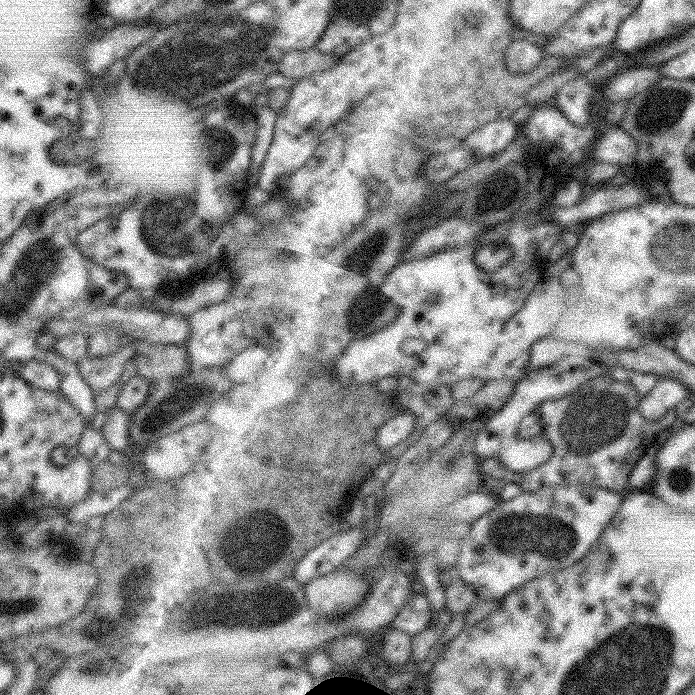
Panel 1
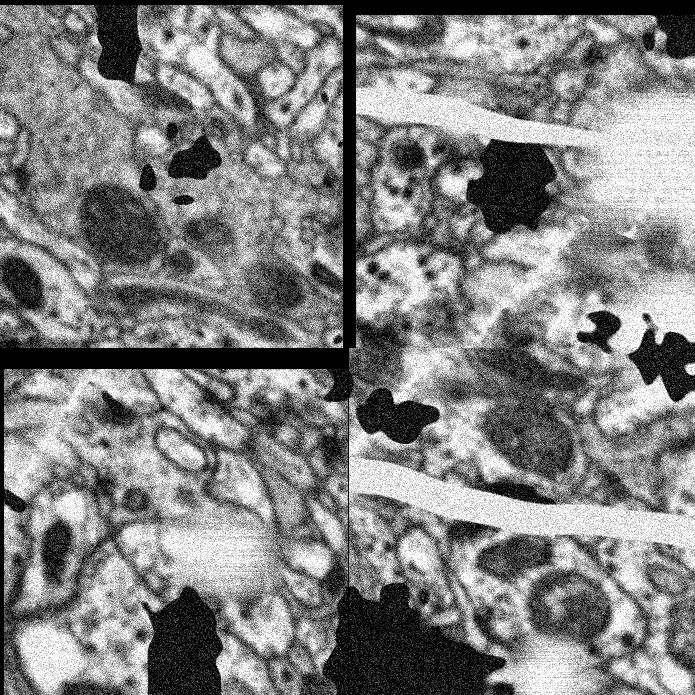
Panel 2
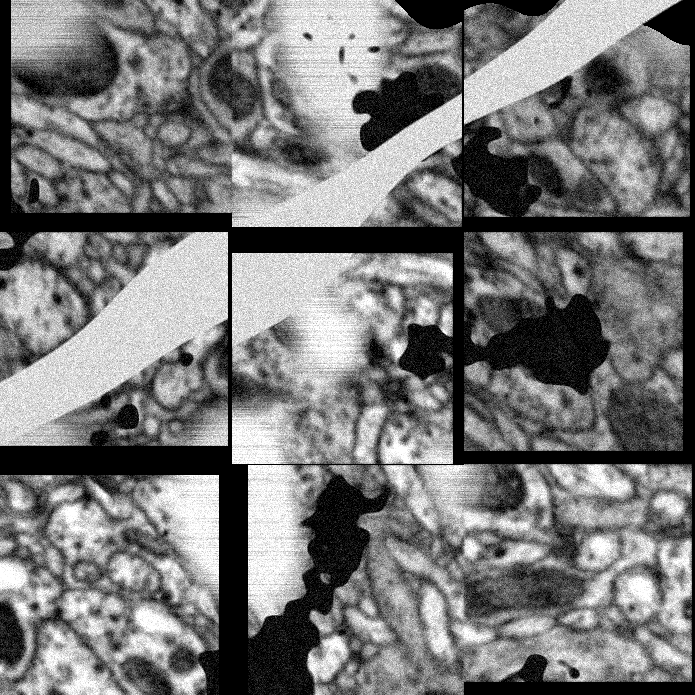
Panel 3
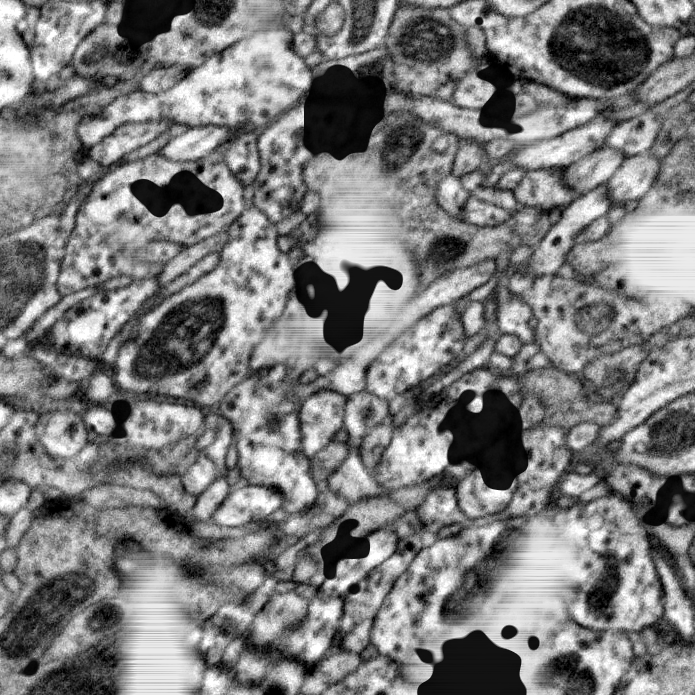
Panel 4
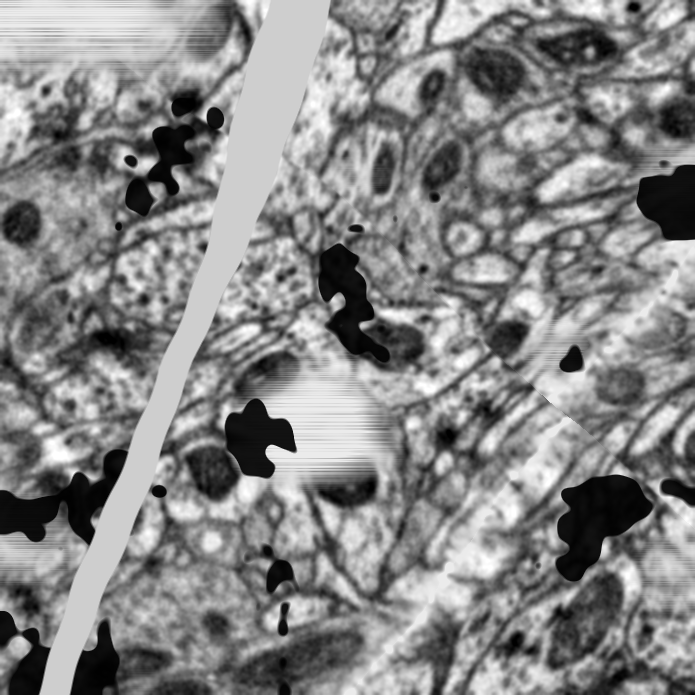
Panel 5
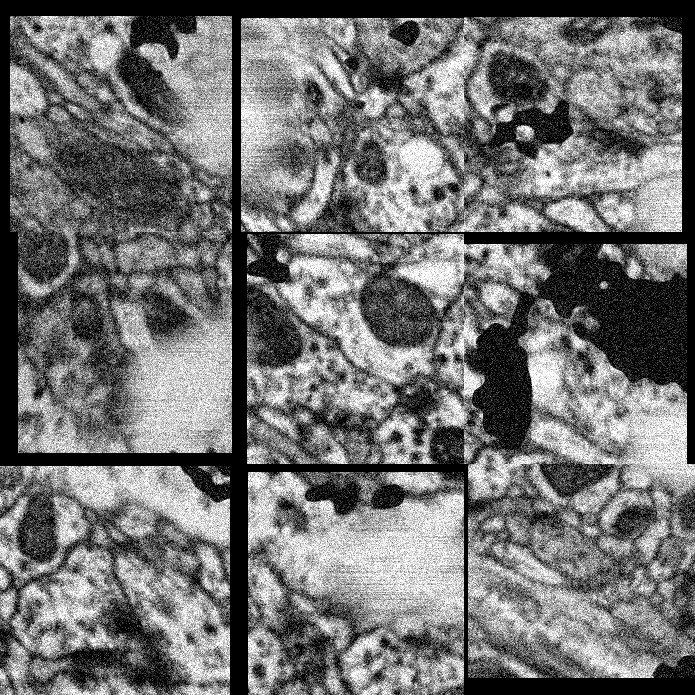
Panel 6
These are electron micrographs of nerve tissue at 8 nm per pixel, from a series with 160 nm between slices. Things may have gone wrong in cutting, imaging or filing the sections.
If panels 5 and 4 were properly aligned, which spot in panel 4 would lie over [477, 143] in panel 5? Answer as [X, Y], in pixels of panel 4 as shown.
[439, 101]

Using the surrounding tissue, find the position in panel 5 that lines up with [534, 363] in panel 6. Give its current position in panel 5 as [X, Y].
[238, 357]

